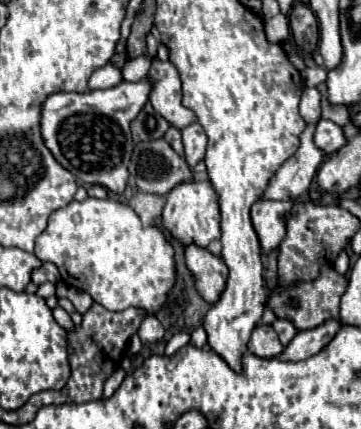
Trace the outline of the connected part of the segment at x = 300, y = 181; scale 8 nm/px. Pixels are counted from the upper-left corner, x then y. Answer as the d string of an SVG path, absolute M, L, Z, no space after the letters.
M307 123L301 133L301 145L297 153L283 163L283 167L273 175L269 189L265 191L265 199L297 199L299 195L309 191L309 185L325 159L325 153L313 145L313 129L317 123Z

